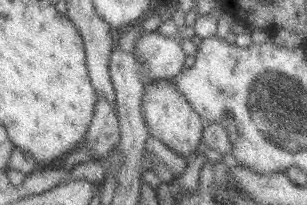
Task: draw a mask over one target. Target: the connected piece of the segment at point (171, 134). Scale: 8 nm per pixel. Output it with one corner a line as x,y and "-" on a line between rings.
156,80
150,86
144,86
140,110
149,137
158,139
172,153
186,159
201,143
203,122
198,117
198,113
186,104
186,100
182,98
182,93
176,91
174,84
170,84
170,81

